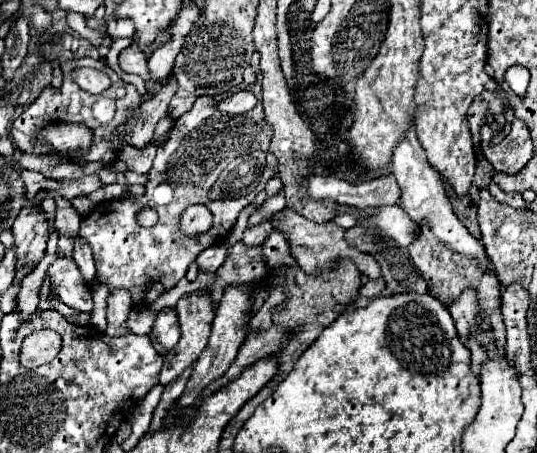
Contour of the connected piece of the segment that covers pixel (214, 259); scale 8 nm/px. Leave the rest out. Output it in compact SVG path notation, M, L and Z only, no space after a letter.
M215 244L215 246L209 246L205 248L199 256L197 256L197 266L201 272L207 272L207 274L213 274L225 260L227 252L225 252L225 244Z

